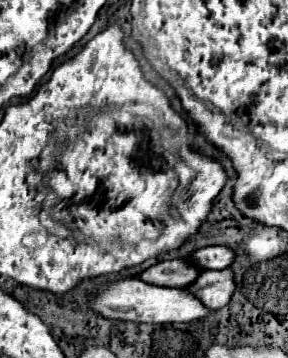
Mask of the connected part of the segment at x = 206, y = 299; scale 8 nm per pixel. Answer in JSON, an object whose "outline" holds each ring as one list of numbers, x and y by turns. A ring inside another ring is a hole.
{"outline":[[230,269,222,271,202,271,194,283,186,287,188,293,198,297,204,307,220,309,224,307,234,291]]}

